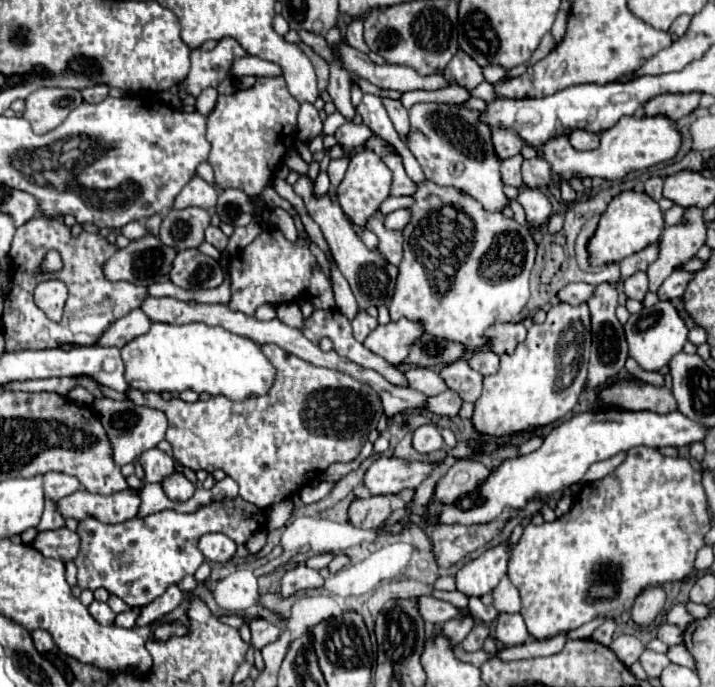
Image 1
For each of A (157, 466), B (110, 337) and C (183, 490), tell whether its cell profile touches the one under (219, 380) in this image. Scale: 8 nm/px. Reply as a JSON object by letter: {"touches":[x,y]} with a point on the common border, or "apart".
{"A":"apart","B":{"touches":[136,337]},"C":"apart"}

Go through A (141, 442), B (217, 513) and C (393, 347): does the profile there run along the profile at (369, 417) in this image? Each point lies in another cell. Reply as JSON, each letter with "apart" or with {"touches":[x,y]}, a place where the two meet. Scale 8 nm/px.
{"A":{"touches":[155,408]},"B":{"touches":[253,503]},"C":"apart"}

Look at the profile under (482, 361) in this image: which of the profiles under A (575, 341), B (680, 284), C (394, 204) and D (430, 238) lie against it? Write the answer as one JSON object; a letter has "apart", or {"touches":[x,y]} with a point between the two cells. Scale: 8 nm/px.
{"A":{"touches":[497,371]},"B":"apart","C":"apart","D":{"touches":[477,349]}}

